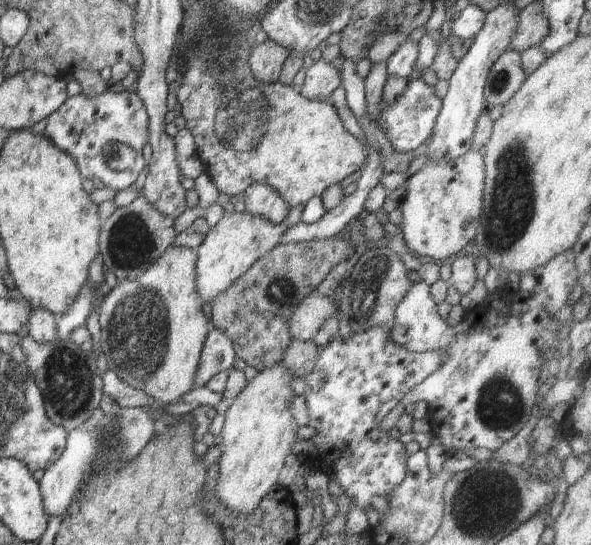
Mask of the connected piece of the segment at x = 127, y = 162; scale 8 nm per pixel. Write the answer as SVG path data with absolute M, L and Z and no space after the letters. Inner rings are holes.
M134 89L121 92L106 90L93 97L82 92L68 97L56 112L47 117L46 128L41 136L47 138L51 145L57 146L74 158L83 179L98 179L117 192L134 185L136 178L146 166L146 161L142 157L142 148L149 142L148 115L144 103Z

